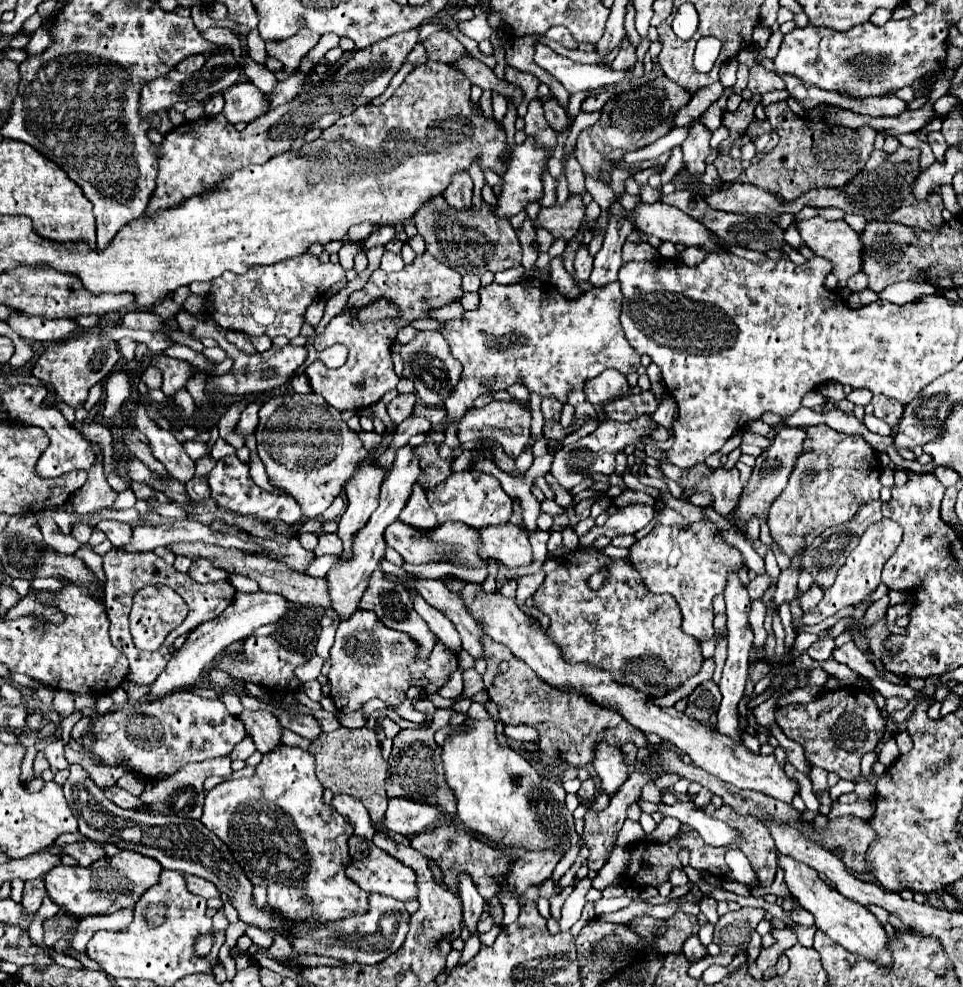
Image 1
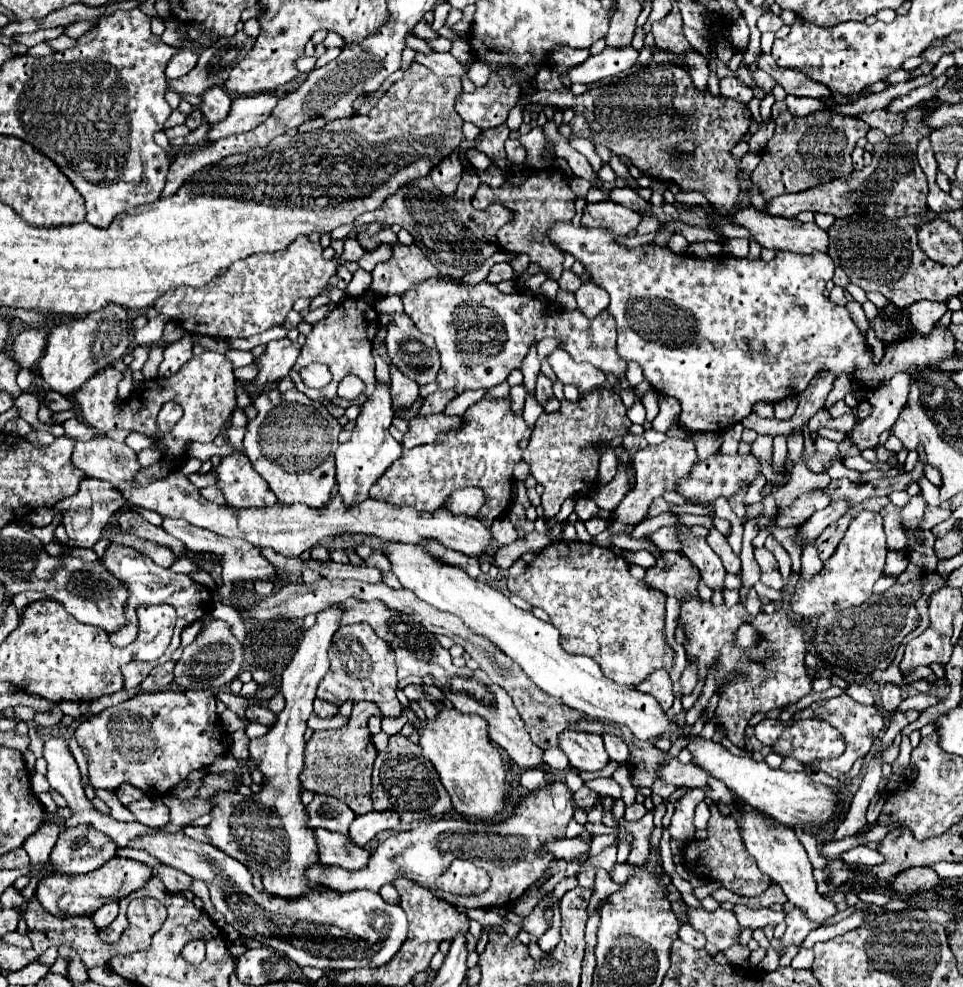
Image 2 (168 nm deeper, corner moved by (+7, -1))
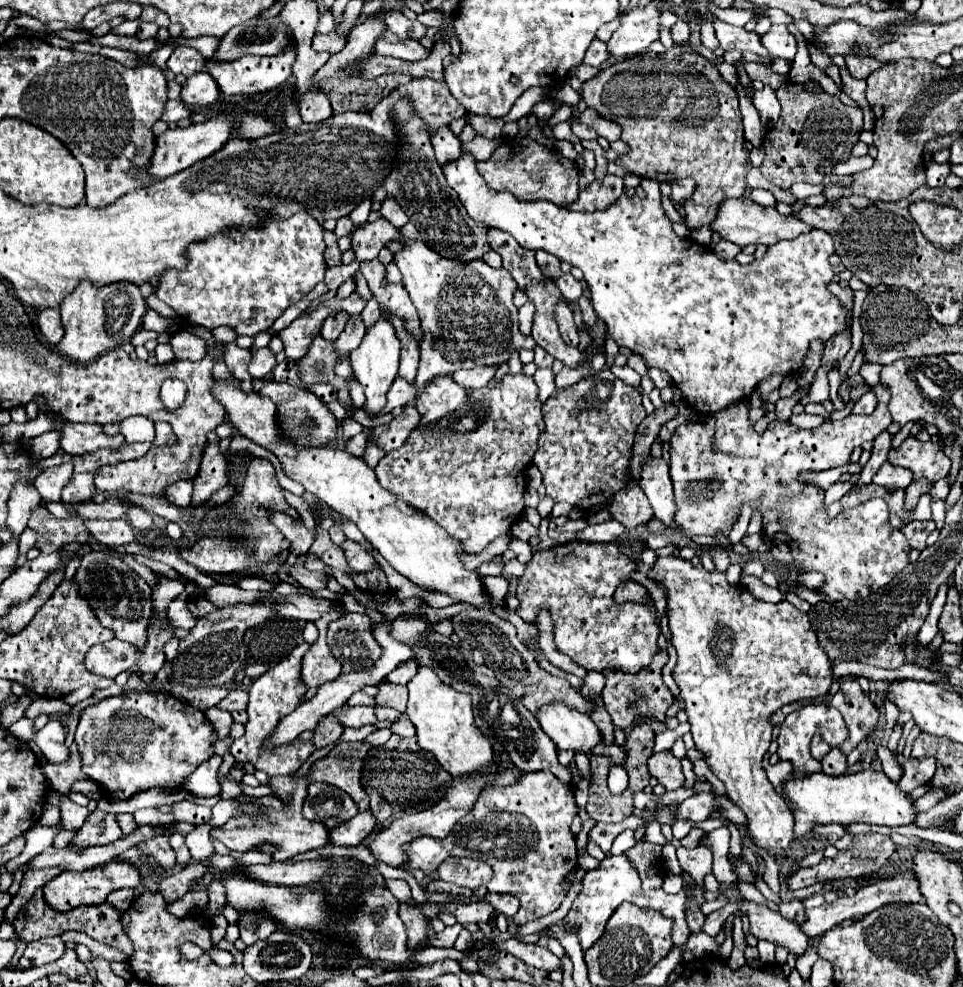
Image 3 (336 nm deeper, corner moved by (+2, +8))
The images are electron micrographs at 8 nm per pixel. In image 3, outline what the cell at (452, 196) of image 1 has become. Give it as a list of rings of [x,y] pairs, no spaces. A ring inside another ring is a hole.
[[[440,127],[440,129],[432,135],[432,147],[434,147],[434,153],[436,153],[438,165],[444,165],[444,161],[454,161],[454,159],[460,157],[460,153],[462,153],[460,141],[458,141],[458,137],[450,131],[450,127]]]

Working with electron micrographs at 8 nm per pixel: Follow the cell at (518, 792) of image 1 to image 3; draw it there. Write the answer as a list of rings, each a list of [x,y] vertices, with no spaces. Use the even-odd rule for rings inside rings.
[[[420,667],[418,673],[406,683],[406,687],[408,703],[404,715],[416,727],[416,741],[420,749],[430,751],[442,765],[442,769],[446,769],[454,779],[476,775],[478,771],[486,769],[494,753],[490,741],[474,725],[470,697],[444,685],[438,675],[428,667]]]

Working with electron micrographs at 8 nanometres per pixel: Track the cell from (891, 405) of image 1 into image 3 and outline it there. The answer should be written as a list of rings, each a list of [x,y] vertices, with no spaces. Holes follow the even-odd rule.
[[[870,391],[870,393],[866,393],[866,395],[854,405],[852,413],[870,415],[870,413],[876,409],[876,405],[878,405],[878,399],[876,399],[876,395]]]

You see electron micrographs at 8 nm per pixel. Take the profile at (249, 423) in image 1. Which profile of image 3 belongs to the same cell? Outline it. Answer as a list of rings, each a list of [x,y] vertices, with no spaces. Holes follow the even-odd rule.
[[[234,341],[224,343],[224,361],[226,361],[230,373],[238,381],[250,381],[252,379],[248,375],[248,363],[250,363],[250,351],[248,349],[240,349]]]

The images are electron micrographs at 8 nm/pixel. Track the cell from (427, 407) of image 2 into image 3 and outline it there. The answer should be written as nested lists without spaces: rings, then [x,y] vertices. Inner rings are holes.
[[[478,365],[478,367],[470,369],[470,371],[460,369],[460,371],[456,371],[452,377],[454,377],[456,383],[464,385],[466,389],[480,389],[480,387],[488,385],[490,379],[494,379],[496,369],[498,369],[498,365],[492,365],[492,367],[482,367],[482,365]]]

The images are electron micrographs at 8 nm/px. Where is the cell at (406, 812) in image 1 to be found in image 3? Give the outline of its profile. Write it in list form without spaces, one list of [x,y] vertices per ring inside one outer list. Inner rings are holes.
[[[372,811],[358,813],[356,817],[352,817],[352,821],[334,827],[328,833],[328,841],[332,845],[358,845],[370,835],[374,825],[376,825],[376,817],[372,815]]]

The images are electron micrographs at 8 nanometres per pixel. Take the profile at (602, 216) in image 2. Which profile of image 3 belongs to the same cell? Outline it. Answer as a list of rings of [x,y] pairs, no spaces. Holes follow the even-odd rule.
[[[606,175],[602,181],[594,181],[578,191],[578,199],[568,205],[572,211],[598,211],[606,209],[624,193],[624,181],[618,175]]]

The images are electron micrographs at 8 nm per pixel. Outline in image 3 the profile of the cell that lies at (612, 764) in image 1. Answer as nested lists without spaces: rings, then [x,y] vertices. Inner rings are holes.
[[[562,701],[542,705],[536,719],[558,749],[590,751],[600,743],[600,731],[594,721]]]

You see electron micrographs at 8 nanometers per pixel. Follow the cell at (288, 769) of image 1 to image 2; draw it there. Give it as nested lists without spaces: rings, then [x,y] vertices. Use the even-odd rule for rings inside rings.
[[[331,604],[317,614],[317,624],[303,634],[299,650],[295,652],[291,664],[281,676],[285,710],[279,714],[275,726],[269,730],[267,736],[251,740],[249,752],[259,764],[259,770],[263,772],[263,790],[251,796],[221,790],[219,794],[213,794],[209,798],[209,802],[213,804],[209,812],[211,822],[205,826],[209,842],[221,848],[231,858],[237,858],[251,872],[261,874],[263,886],[269,894],[287,900],[299,898],[309,890],[321,888],[311,886],[305,876],[311,866],[321,866],[321,862],[313,828],[309,828],[309,814],[305,804],[301,802],[303,786],[299,776],[305,766],[305,718],[311,716],[315,690],[323,680],[325,672],[329,670],[327,650],[331,646],[333,634],[341,626],[341,616],[341,604]]]

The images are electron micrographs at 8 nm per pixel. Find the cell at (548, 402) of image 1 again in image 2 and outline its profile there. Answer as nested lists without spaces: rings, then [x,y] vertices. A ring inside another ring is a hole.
[[[539,374],[539,378],[537,378],[535,398],[537,398],[537,402],[539,402],[541,406],[545,406],[545,404],[553,398],[553,384],[551,384],[551,380],[549,380],[547,376],[543,376],[543,374]]]

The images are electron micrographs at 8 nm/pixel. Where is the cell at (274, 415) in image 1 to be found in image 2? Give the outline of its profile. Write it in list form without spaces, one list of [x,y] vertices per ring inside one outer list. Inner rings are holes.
[[[271,388],[253,406],[257,408],[257,416],[247,424],[243,450],[255,470],[265,478],[281,504],[291,506],[301,502],[311,508],[326,506],[335,486],[335,448],[339,446],[337,436],[341,432],[337,418],[321,402],[311,400],[295,388],[287,392]]]

